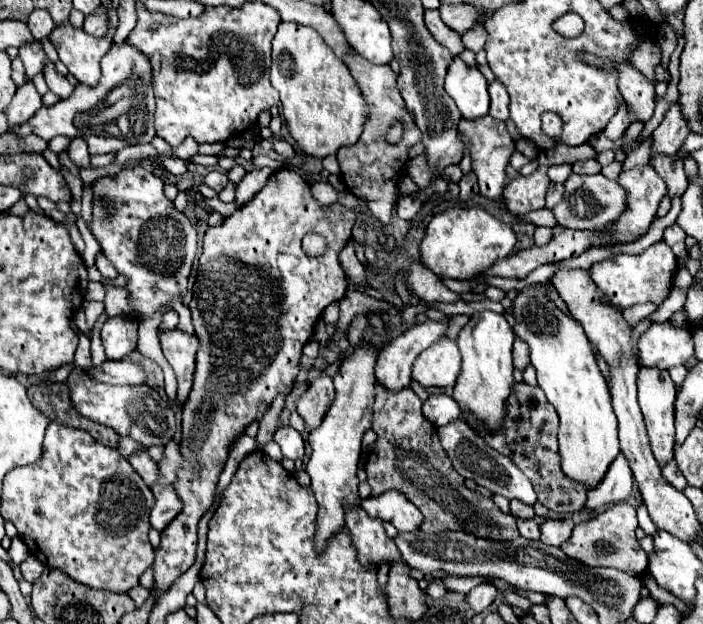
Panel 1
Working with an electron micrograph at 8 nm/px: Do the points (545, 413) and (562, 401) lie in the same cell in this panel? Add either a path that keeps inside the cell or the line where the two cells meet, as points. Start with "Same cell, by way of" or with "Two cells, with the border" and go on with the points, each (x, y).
Two cells, with the border (538, 385), (558, 414), (558, 451), (561, 470), (563, 474), (568, 476), (568, 479), (583, 484)

